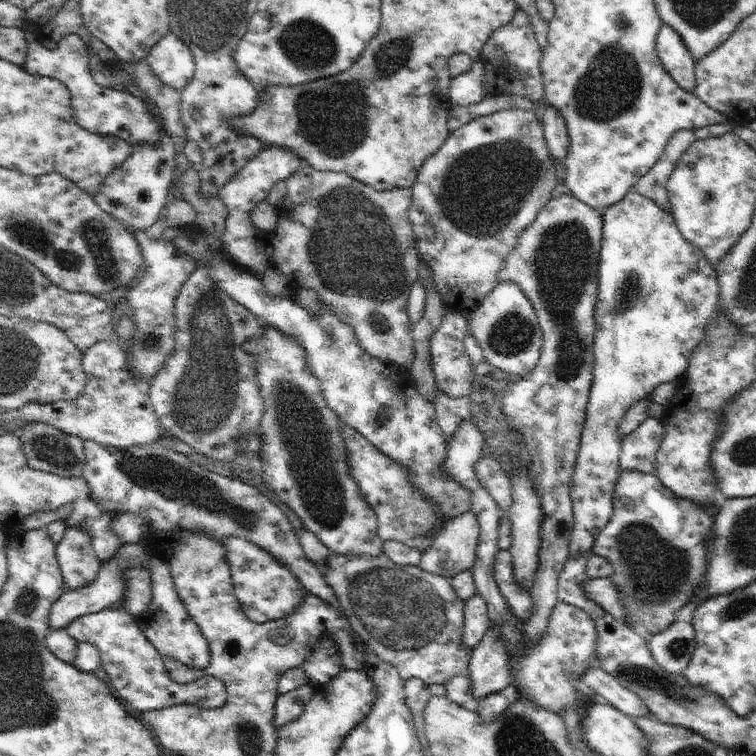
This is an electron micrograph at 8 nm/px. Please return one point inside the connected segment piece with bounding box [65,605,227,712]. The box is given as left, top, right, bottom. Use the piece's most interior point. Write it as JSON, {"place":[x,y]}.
{"place":[137,671]}

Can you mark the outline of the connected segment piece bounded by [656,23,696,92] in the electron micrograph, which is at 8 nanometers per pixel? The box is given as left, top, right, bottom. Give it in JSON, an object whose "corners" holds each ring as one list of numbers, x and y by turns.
{"corners":[[663,23,657,34,657,51,664,68,685,91,694,92,696,84,694,59,683,38,671,26]]}

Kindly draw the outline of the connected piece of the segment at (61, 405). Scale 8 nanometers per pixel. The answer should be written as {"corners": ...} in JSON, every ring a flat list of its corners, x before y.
{"corners":[[112,339,99,342,82,357,85,385,80,396,71,401,26,403,19,408,23,423,44,423,63,433,119,449,129,449,133,444,158,444,169,433,161,426,153,406,149,404,146,389,130,379,127,364,127,355]]}

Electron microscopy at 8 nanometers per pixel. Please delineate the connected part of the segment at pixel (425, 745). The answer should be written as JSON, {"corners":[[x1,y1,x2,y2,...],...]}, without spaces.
{"corners":[[411,678,406,681,405,693,406,704,412,711,421,749,427,751,429,749,429,742,425,733,425,722,423,716,425,706,432,696,429,685,427,685,422,679]]}

